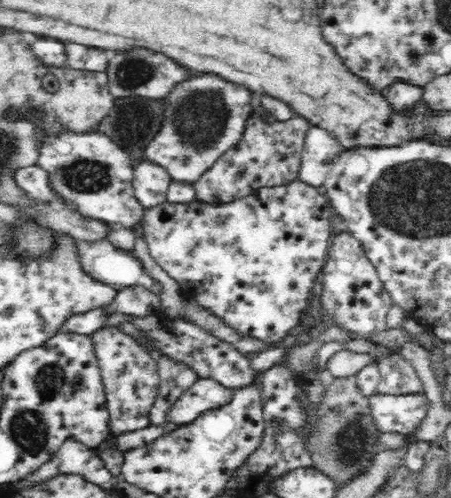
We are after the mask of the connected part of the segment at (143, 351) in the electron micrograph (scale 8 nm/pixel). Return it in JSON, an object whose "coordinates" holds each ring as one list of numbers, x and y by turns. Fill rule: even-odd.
{"coordinates":[[116,327,95,331,89,337,103,382,106,412,112,433,139,429,150,424,147,414,160,392,158,365,147,349]]}

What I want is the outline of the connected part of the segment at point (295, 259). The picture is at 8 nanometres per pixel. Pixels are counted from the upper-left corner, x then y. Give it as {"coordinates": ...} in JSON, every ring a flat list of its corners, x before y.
{"coordinates":[[298,178,282,186,262,187,252,194,235,199,229,203,213,204,204,201,192,201,187,203,173,203,164,201,154,206,144,208,141,220,135,225,139,235,146,241,150,253,159,265,162,265,166,272,179,284,179,289,185,298,194,298,198,304,210,309,212,314,219,316,241,332,244,336,254,336,273,345,282,341,292,334,292,330,299,326,302,312,306,308,308,294,316,281,320,269,324,266,330,240,330,220,334,214,329,199,325,196,321,188,310,186,306,182,301,182]]}

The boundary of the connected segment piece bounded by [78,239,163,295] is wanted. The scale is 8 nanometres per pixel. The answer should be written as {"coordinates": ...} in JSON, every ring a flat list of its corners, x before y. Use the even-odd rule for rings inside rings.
{"coordinates":[[108,239,98,242,79,242,82,265,94,278,110,284,116,290,140,283,154,294,161,294,162,284,143,273,143,268,133,253,120,250]]}

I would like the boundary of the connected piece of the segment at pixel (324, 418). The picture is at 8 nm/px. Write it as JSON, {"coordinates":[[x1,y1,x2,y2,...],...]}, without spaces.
{"coordinates":[[355,375,335,377,317,406,314,434,310,438,310,450,314,455,314,467,330,477,344,482,353,477,372,458,378,446,378,432,371,425,367,411,367,397,362,396,355,383]]}

